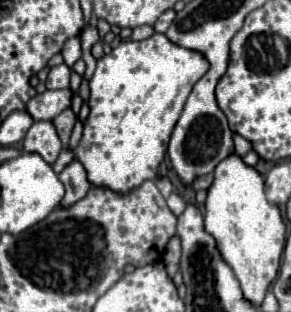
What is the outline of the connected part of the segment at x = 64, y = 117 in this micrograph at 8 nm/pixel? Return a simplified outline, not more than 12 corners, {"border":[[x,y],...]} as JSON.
{"border":[[71,108],[53,120],[61,142],[67,144],[75,126]]}

